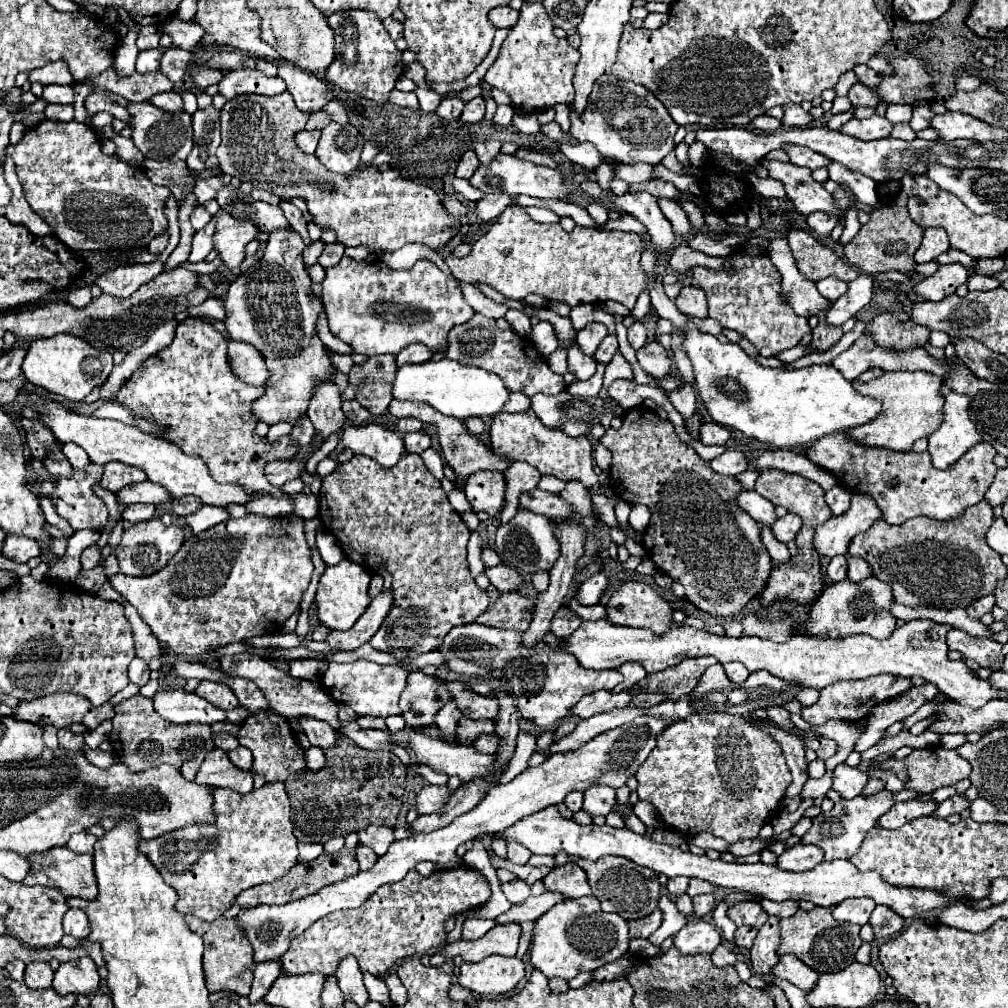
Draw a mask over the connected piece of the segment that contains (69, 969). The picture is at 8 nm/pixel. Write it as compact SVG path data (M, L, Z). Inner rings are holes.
M81 957L69 963L61 963L55 971L53 989L59 995L67 993L79 993L79 995L91 995L99 987L99 975L97 965L91 961L91 957Z

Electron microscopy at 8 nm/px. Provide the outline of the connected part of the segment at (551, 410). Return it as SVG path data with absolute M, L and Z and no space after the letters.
M563 391L559 395L533 395L531 409L549 429L559 429L569 437L585 435L593 425L599 423L605 407L603 399L597 397L573 397Z

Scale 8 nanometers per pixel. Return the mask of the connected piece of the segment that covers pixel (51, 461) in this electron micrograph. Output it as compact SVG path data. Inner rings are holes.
M53 451L47 455L47 459L43 461L43 465L47 467L47 471L51 475L61 475L61 477L69 477L73 473L73 465L69 463L69 459L61 453L61 451Z

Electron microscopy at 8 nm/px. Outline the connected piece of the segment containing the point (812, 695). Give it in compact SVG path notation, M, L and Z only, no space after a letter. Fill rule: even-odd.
M801 689L801 691L795 695L795 699L797 699L801 705L811 705L811 703L817 701L817 697L819 697L819 689Z

